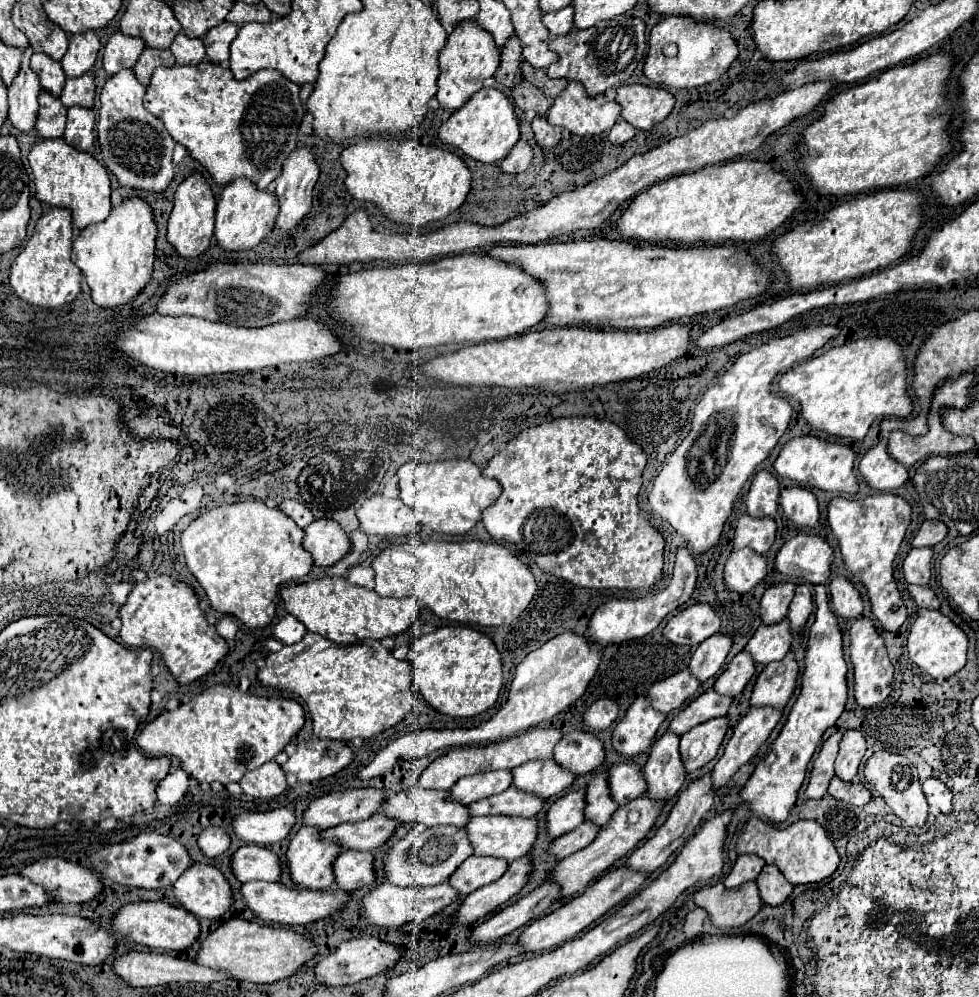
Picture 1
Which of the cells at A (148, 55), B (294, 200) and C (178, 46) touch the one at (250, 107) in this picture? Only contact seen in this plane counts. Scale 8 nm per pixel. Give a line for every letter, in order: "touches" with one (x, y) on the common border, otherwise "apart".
A: touches (156, 68)
B: touches (284, 160)
C: touches (190, 64)

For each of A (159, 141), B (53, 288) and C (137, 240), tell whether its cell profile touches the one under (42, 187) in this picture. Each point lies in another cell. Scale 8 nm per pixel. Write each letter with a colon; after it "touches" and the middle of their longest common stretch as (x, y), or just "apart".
A: touches (105, 167)
B: touches (69, 212)
C: touches (95, 223)

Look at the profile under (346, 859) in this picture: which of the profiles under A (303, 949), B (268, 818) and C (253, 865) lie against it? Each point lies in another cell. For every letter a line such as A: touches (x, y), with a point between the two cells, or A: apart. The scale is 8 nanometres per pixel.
A: apart
B: apart
C: apart

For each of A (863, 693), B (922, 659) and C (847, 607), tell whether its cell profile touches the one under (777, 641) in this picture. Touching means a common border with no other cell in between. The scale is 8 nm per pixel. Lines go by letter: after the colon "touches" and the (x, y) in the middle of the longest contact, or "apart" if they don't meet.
A: apart
B: apart
C: apart

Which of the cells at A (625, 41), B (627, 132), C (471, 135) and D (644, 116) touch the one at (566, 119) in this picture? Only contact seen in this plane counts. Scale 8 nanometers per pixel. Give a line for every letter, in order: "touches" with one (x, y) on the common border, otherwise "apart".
A: touches (585, 88)
B: touches (613, 125)
C: apart
D: touches (620, 105)

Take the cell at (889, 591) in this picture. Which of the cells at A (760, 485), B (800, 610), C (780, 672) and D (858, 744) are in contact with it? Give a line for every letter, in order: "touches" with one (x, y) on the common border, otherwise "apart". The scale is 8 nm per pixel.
A: apart
B: apart
C: apart
D: apart

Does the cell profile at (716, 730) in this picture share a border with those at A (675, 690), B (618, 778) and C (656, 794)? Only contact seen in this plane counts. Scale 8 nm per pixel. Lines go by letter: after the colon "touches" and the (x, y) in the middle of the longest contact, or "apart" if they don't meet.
A: apart
B: apart
C: touches (680, 757)

